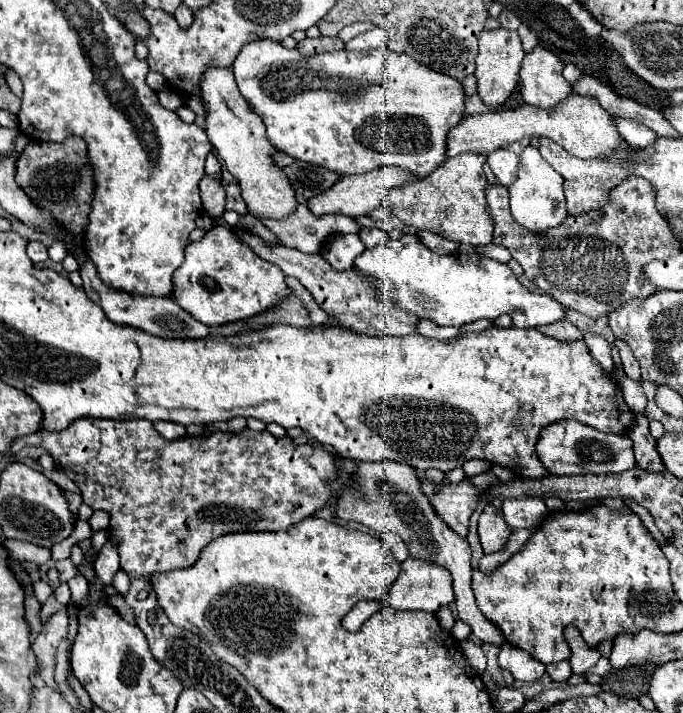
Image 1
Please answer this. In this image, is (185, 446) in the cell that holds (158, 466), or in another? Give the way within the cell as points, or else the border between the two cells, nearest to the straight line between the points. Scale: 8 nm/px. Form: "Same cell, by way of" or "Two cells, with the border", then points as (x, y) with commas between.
Same cell, by way of (169, 458)

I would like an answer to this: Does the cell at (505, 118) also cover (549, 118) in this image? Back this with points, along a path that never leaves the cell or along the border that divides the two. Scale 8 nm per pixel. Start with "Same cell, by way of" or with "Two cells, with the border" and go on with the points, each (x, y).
Same cell, by way of (528, 122)

